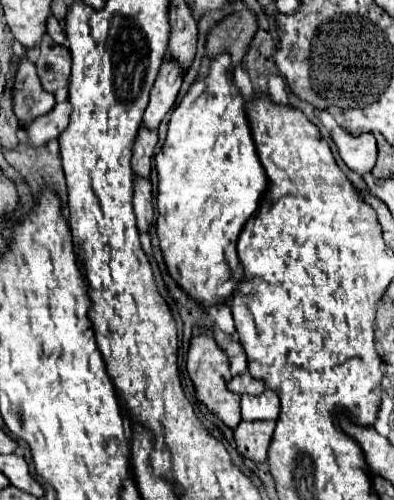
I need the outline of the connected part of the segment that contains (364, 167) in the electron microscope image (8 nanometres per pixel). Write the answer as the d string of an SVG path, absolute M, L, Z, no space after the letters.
M315 109L317 115L319 115L319 121L325 125L325 129L331 133L337 149L339 149L339 155L341 159L345 161L345 165L363 175L363 173L369 173L375 165L375 159L377 159L377 143L375 143L375 137L371 133L363 133L363 135L349 135L347 131L343 131L337 121L323 109Z

